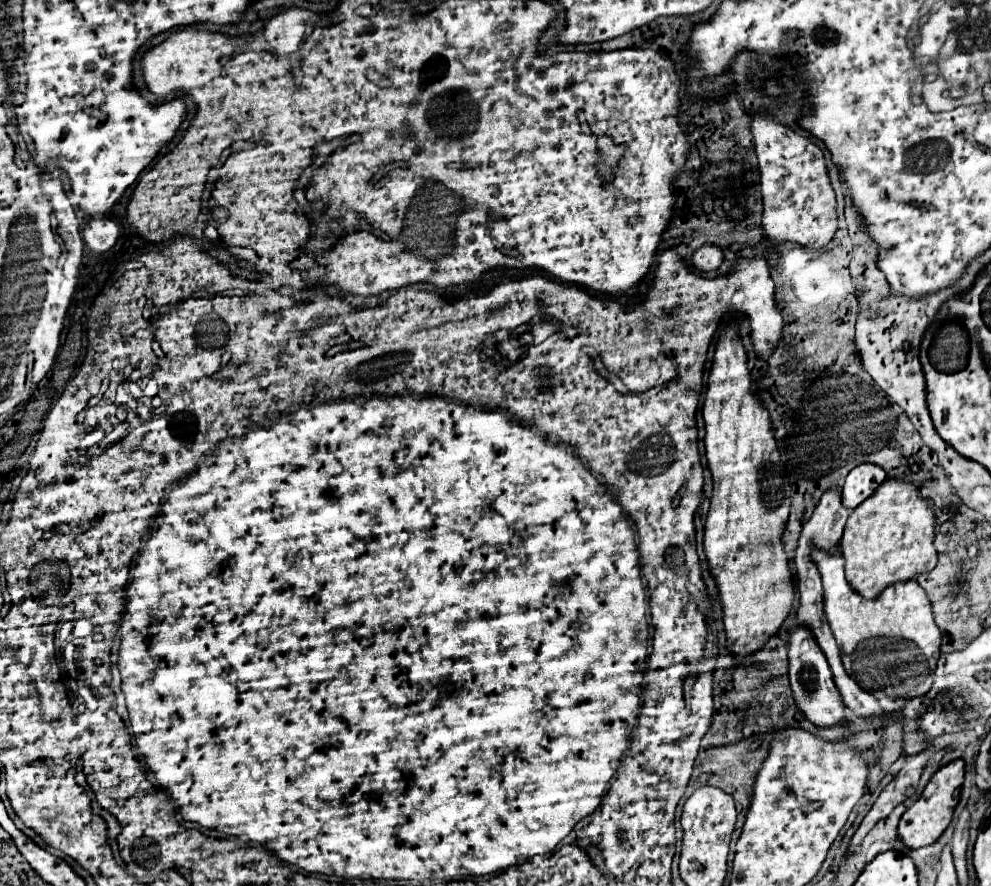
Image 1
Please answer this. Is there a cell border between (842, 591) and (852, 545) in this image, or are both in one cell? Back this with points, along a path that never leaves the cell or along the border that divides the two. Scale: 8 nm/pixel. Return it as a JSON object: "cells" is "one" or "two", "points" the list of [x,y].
{"cells":"two","points":[[838,546],[841,548],[842,556],[844,556],[845,560],[846,580],[864,598],[872,599],[878,596],[885,587],[916,577]]}

